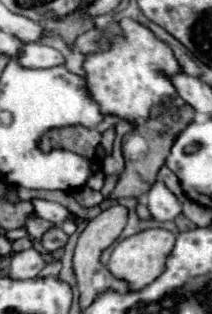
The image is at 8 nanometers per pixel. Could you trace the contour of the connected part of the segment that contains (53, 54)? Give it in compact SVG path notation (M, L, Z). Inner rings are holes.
M34 42L34 44L26 44L24 54L18 58L18 62L26 68L52 68L64 64L64 56L56 48Z

